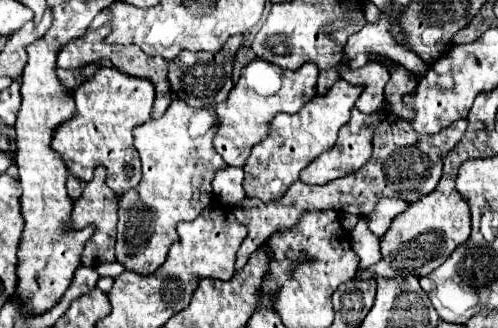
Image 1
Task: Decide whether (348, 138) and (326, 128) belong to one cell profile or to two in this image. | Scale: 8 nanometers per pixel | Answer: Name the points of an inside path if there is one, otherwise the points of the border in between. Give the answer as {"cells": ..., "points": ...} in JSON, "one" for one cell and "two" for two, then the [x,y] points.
{"cells":"two","points":[[299,181],[300,172],[314,158],[334,147],[339,131],[344,127],[344,124],[350,121],[351,111],[355,107]]}

